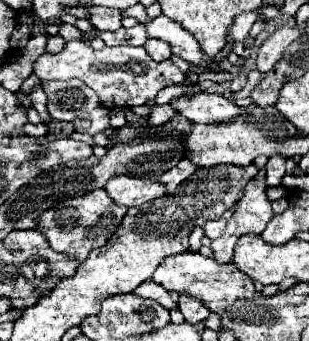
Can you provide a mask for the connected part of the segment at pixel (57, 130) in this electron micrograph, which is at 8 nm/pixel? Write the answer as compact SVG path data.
M51 118L51 122L47 122L45 126L49 128L49 132L45 136L45 144L49 144L51 140L59 140L59 138L71 138L71 134L75 132L71 122L61 122L55 118Z

